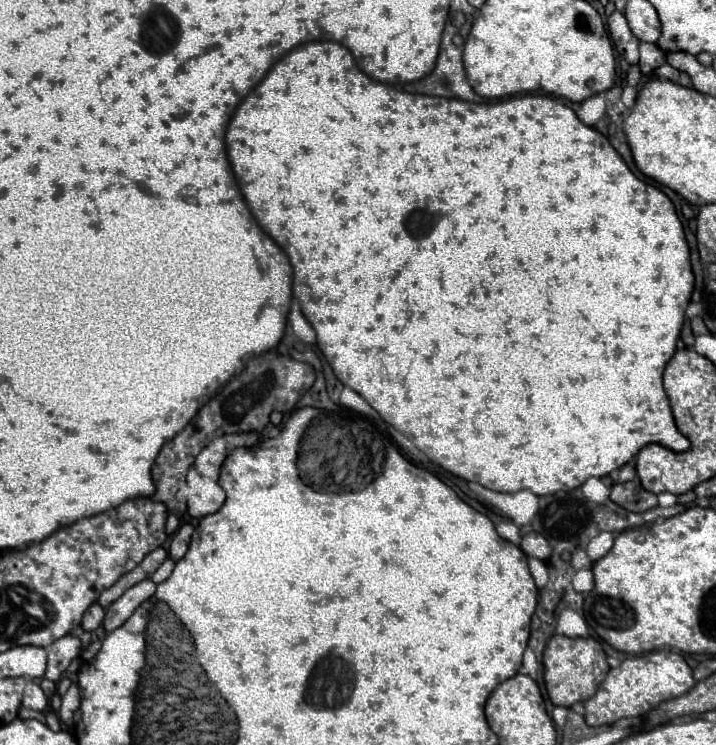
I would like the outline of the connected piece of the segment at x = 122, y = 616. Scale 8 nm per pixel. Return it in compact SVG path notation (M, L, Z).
M143 579L141 583L129 587L117 601L113 601L113 605L109 605L105 609L105 621L103 621L103 631L111 633L113 629L121 627L131 615L133 611L147 601L151 595L155 593L155 583L151 579Z

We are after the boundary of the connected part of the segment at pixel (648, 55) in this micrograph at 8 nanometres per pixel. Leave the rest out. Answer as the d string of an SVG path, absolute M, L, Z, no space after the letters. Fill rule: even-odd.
M641 43L641 63L639 63L639 69L645 77L653 75L659 67L663 67L667 61L665 61L665 53L657 49L657 45L651 45L651 43Z

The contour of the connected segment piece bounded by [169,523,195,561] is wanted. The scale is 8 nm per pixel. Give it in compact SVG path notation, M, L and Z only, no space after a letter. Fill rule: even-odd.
M184 523L179 527L179 531L175 533L175 537L173 537L171 545L169 545L169 557L173 561L179 561L187 553L189 543L191 543L191 535L193 535L194 531L194 527L191 527L189 523Z

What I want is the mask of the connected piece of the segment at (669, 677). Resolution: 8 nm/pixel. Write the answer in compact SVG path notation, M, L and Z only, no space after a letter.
M669 649L629 657L619 667L609 669L597 693L585 701L585 721L587 725L609 725L623 717L641 717L659 701L687 693L693 683L695 681L691 677L691 669L683 661L683 657Z

